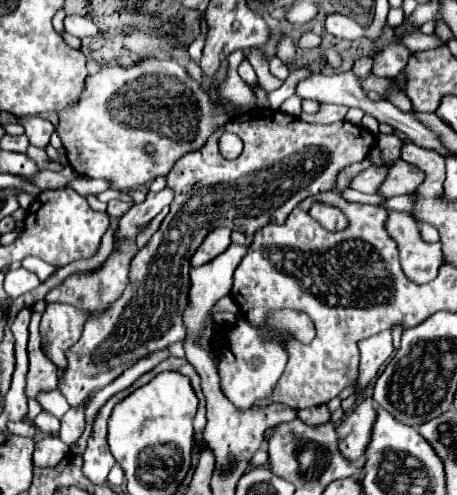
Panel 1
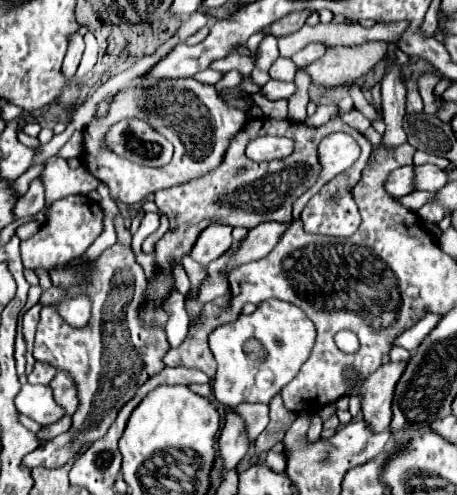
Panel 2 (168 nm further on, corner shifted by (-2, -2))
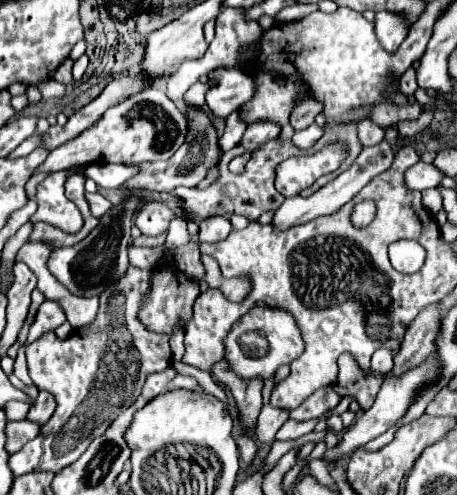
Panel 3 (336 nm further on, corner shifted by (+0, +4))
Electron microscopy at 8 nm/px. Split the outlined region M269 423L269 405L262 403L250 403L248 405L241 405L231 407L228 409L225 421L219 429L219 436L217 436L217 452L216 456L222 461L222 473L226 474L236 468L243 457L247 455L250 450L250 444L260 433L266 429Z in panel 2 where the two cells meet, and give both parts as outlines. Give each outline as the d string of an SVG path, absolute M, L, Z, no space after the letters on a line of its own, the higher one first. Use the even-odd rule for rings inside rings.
M250 403L231 407L228 411L233 411L241 417L245 426L245 435L249 442L253 442L260 433L266 429L269 423L269 405L262 403Z
M228 411L217 436L216 456L222 461L222 473L237 467L250 450L250 444L241 417Z

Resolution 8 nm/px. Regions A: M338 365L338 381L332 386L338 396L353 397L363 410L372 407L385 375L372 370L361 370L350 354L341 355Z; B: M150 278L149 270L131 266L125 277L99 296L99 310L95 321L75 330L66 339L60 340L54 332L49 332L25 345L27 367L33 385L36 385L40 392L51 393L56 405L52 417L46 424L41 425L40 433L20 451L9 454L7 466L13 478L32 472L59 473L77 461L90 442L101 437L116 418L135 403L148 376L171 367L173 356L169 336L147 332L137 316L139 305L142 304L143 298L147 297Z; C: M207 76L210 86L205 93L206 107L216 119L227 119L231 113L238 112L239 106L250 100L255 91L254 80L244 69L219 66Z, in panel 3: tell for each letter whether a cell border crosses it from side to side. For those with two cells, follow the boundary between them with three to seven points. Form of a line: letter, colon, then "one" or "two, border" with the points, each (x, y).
A: one
B: one
C: one

